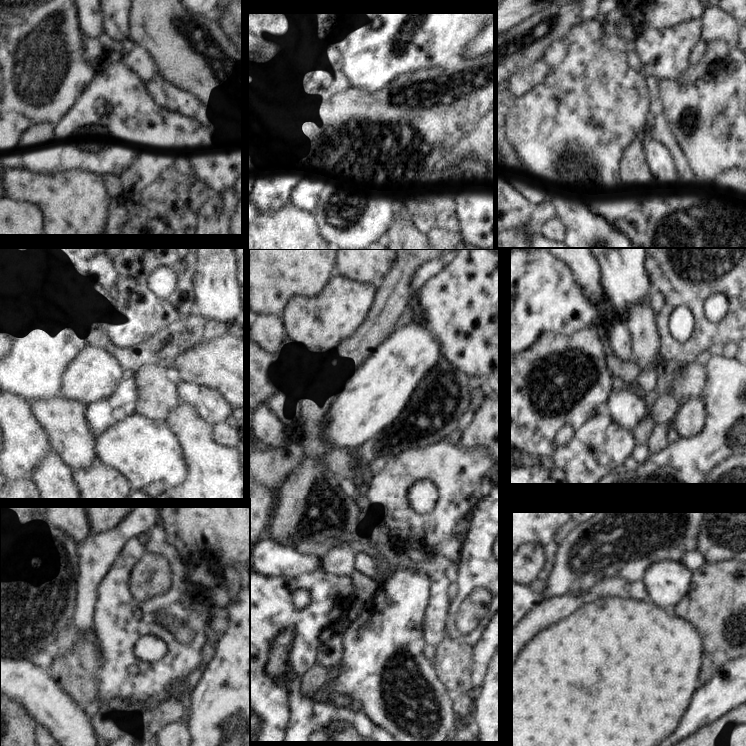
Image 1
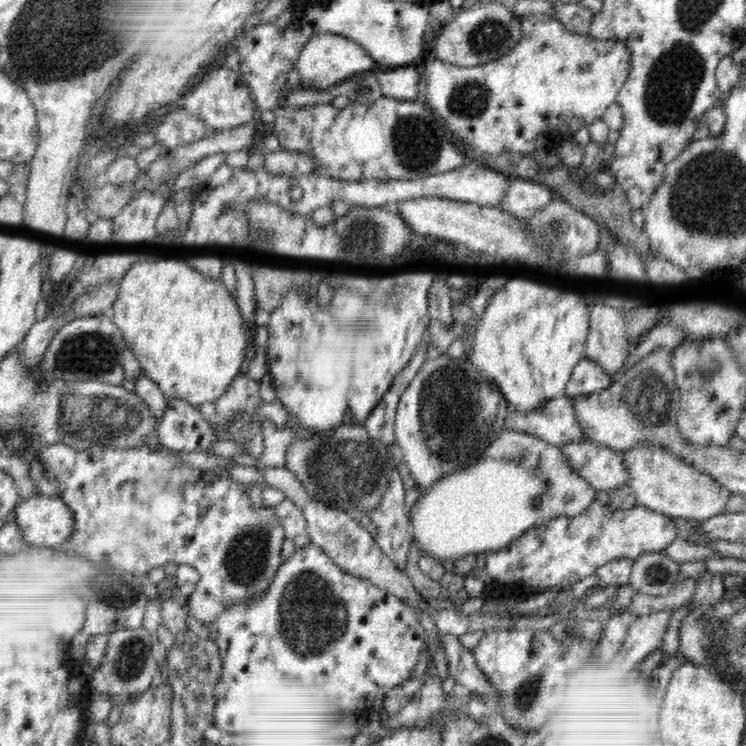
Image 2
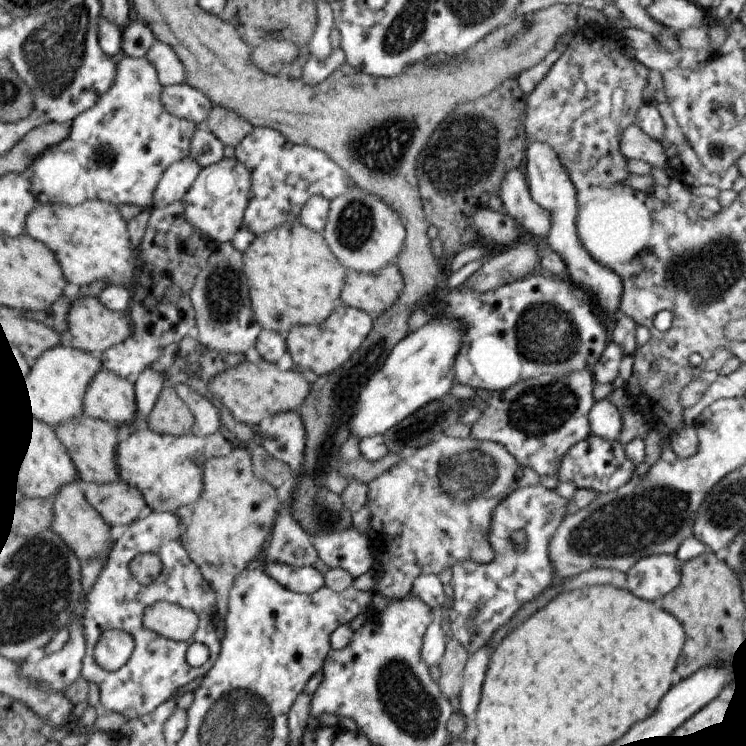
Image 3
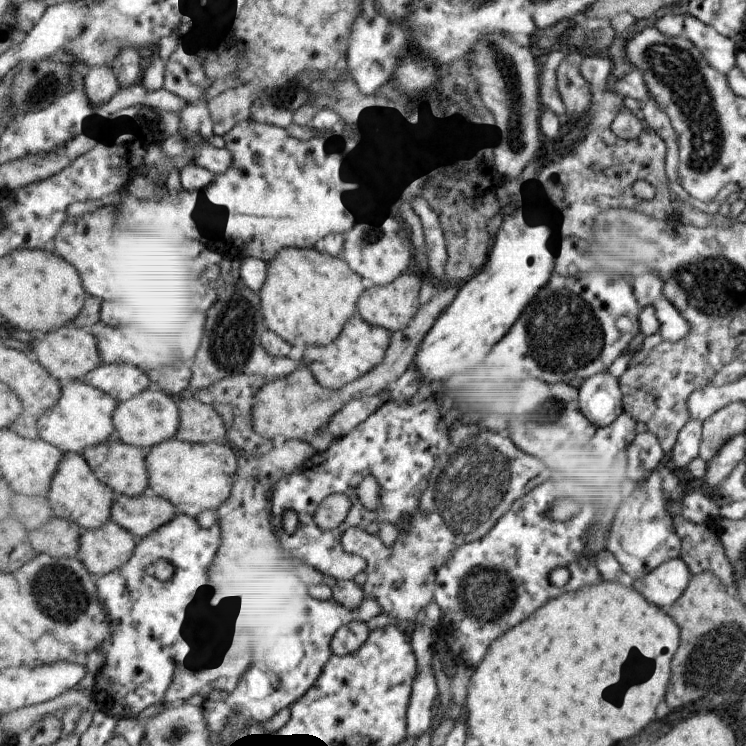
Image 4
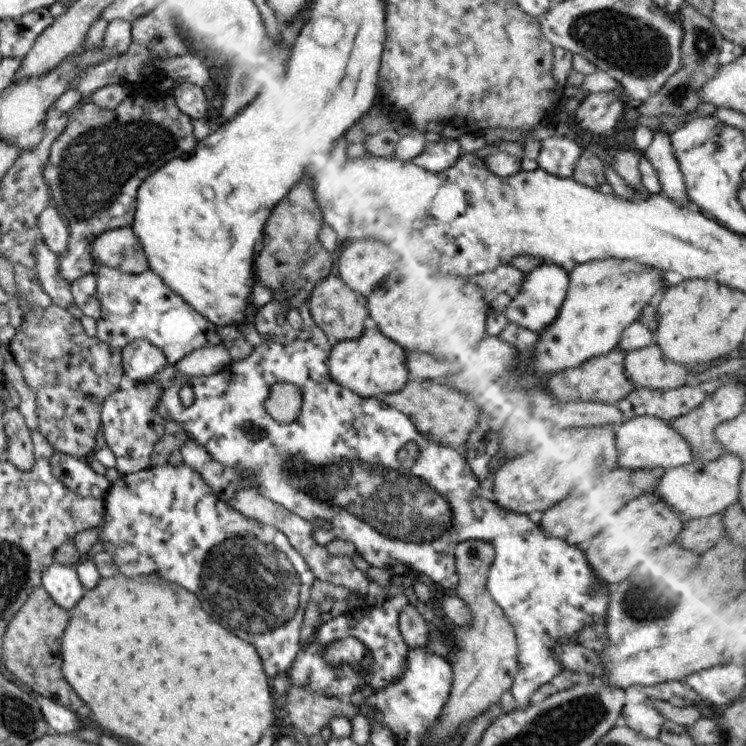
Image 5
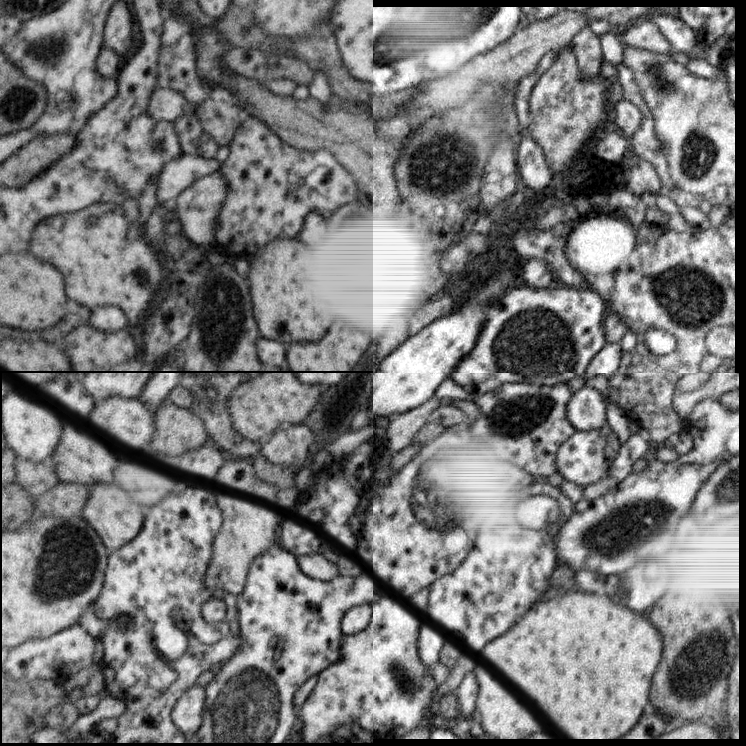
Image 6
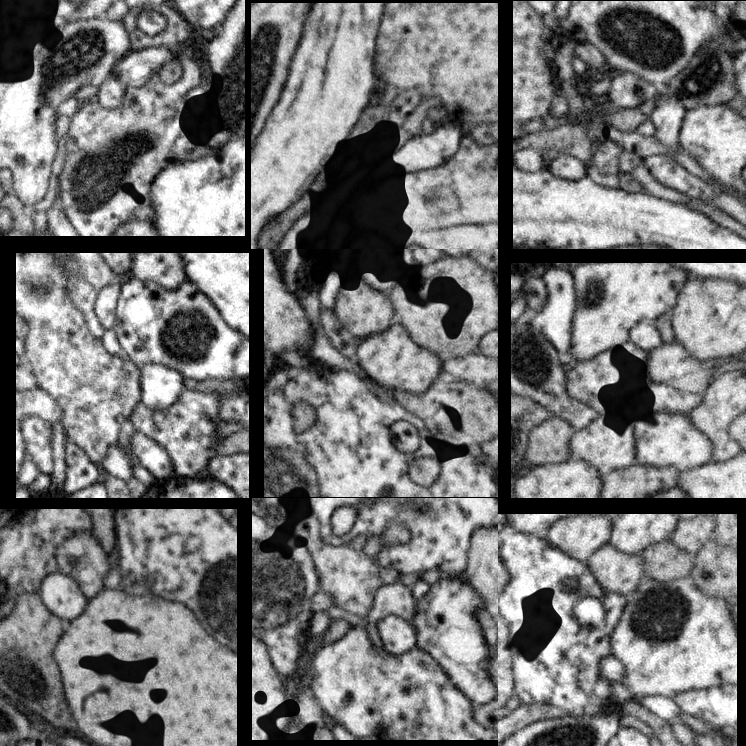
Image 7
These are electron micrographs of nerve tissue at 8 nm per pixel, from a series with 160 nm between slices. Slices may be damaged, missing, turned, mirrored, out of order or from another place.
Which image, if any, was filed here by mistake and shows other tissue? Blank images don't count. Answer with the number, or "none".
2

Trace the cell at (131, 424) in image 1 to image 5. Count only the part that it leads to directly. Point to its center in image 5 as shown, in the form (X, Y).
(535, 481)

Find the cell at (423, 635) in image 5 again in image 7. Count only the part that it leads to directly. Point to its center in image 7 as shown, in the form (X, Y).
(396, 599)

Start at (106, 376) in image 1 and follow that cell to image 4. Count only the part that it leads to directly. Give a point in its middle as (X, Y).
(151, 417)

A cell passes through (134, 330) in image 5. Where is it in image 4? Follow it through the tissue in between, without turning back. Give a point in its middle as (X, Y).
(575, 328)

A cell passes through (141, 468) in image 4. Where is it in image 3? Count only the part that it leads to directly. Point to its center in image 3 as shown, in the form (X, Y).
(94, 443)

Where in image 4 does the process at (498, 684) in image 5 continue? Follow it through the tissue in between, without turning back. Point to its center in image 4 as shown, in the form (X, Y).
(250, 549)

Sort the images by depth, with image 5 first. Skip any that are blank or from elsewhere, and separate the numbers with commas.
5, 7, 4, 6, 3, 1

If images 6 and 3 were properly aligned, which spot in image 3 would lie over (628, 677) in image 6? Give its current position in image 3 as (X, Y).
(649, 663)

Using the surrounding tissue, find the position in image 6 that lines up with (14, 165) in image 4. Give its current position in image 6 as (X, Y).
(6, 175)

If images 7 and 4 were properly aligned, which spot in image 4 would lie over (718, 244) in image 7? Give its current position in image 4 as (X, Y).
(42, 243)

